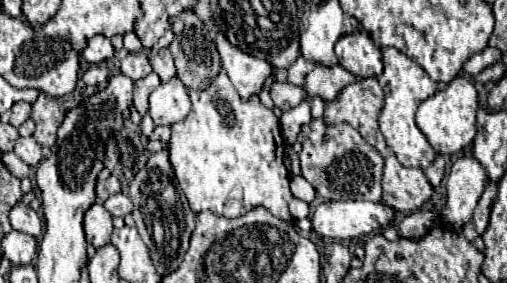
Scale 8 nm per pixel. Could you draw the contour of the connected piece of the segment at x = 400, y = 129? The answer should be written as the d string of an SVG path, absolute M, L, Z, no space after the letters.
M394 47L382 49L382 61L384 61L384 73L378 79L384 89L384 109L380 113L380 131L390 145L390 149L396 153L398 161L404 167L420 167L426 169L434 161L434 149L430 147L424 133L418 129L414 121L414 113L422 101L432 97L438 91L438 83L428 77L428 73L410 57L406 57L402 51Z

